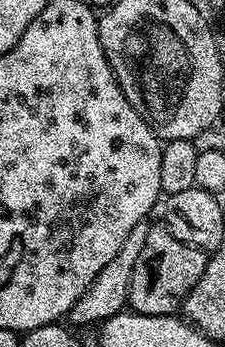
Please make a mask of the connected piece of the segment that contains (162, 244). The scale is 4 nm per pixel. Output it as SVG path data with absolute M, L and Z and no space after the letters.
M158 225L151 226L149 236L145 238L145 248L141 248L141 256L129 280L126 305L136 314L174 315L182 307L197 280L201 280L207 267L208 251L177 240L168 232L166 225Z

